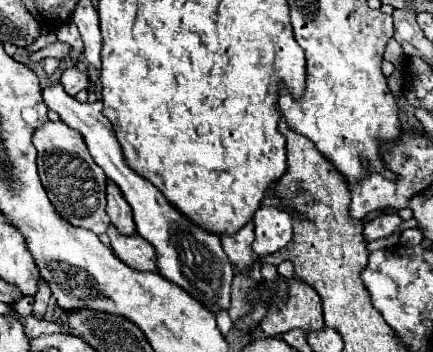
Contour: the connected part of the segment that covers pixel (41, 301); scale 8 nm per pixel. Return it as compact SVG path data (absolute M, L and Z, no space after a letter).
M39 277L39 285L37 285L37 293L35 293L35 305L33 305L33 313L43 315L47 309L47 303L51 299L51 289L49 283L45 279Z

